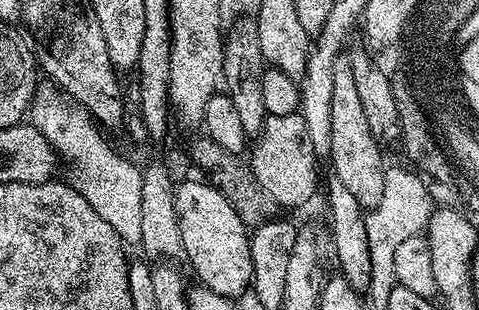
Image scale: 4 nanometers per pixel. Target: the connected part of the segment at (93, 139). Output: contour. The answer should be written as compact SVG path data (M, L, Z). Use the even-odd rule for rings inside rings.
M40 92L34 98L31 106L32 125L47 139L49 146L57 152L58 158L65 160L66 157L78 169L76 188L80 189L87 203L91 203L93 210L103 219L107 219L111 227L115 227L122 242L140 242L142 227L139 224L139 203L142 170L126 156L120 157L113 151L101 138L102 132L88 113L72 107L56 92L53 93Z

